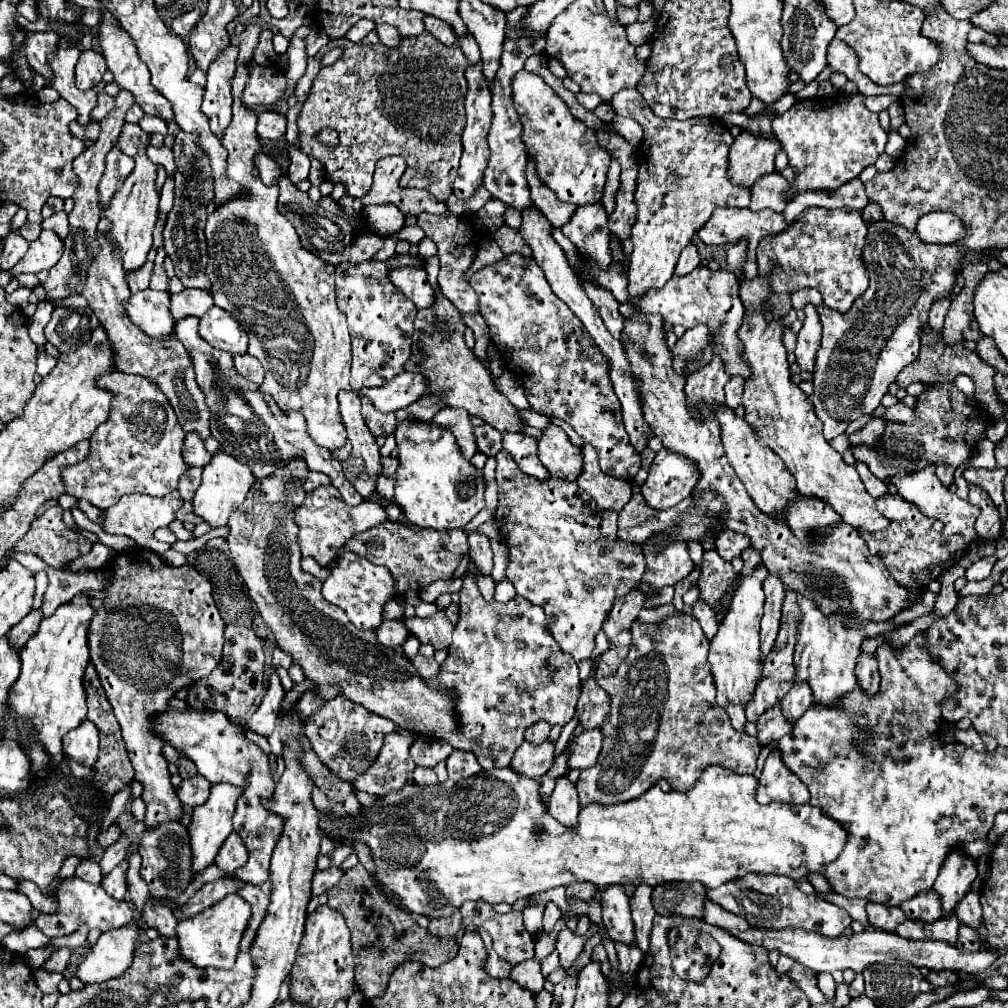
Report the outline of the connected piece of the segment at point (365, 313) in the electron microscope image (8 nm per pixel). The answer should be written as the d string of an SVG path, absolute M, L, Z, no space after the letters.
M365 261L359 265L341 263L335 269L335 285L337 305L347 315L351 333L351 389L361 391L365 387L383 387L397 373L405 371L405 363L411 357L417 307L389 281L389 271L383 261Z

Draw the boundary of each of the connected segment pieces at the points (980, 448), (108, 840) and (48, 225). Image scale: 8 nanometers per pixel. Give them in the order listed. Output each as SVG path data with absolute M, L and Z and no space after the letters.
M982 436L972 453L968 467L994 469L997 465L994 448L995 445L986 436Z
M113 823L107 831L103 831L103 833L99 835L97 845L99 845L99 849L107 849L109 845L117 843L117 839L119 839L119 837L121 837L121 829L119 829L119 825L117 825L117 823Z
M65 211L55 213L53 217L45 219L45 221L41 223L41 227L43 227L43 229L53 229L59 237L65 239L65 233L67 233L67 213L65 213Z

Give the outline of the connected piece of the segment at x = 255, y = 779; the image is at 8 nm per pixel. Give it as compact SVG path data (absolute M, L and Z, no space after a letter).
M167 709L163 713L155 713L151 719L151 731L159 741L167 741L177 751L185 753L195 765L197 771L209 781L209 783L233 783L233 785L245 785L245 779L249 775L249 783L243 791L243 795L237 801L237 811L233 815L233 829L241 835L247 851L249 861L245 867L237 869L235 877L241 877L247 883L259 885L269 877L269 861L273 847L277 843L277 837L281 835L281 817L267 811L263 807L263 799L273 795L273 777L269 769L267 755L251 743L243 729L235 725L225 713L221 711L209 711L209 709Z

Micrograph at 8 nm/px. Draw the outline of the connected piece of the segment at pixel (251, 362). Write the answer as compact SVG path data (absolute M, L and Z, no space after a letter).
M237 355L237 357L233 359L233 363L235 363L235 369L237 369L245 379L249 379L249 381L255 383L255 385L261 385L261 383L263 383L263 379L265 379L265 369L261 367L261 363L259 363L255 357L251 357L251 355Z

